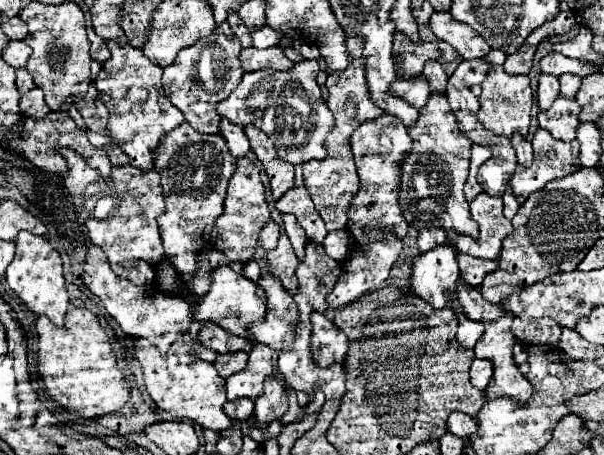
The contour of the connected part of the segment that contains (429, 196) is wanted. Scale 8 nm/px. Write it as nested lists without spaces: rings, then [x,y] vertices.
[[[430,96],[428,104],[420,110],[418,124],[414,128],[410,128],[408,132],[412,138],[412,150],[410,150],[410,156],[406,156],[402,160],[402,180],[400,180],[400,192],[398,192],[398,202],[400,202],[400,210],[404,214],[404,220],[408,222],[408,226],[414,226],[416,230],[434,226],[434,228],[442,228],[446,234],[454,232],[454,234],[466,234],[466,236],[478,238],[478,226],[470,218],[468,202],[462,192],[466,176],[468,176],[472,142],[466,134],[462,134],[458,130],[458,122],[456,122],[456,116],[454,116],[448,100],[444,96]]]

